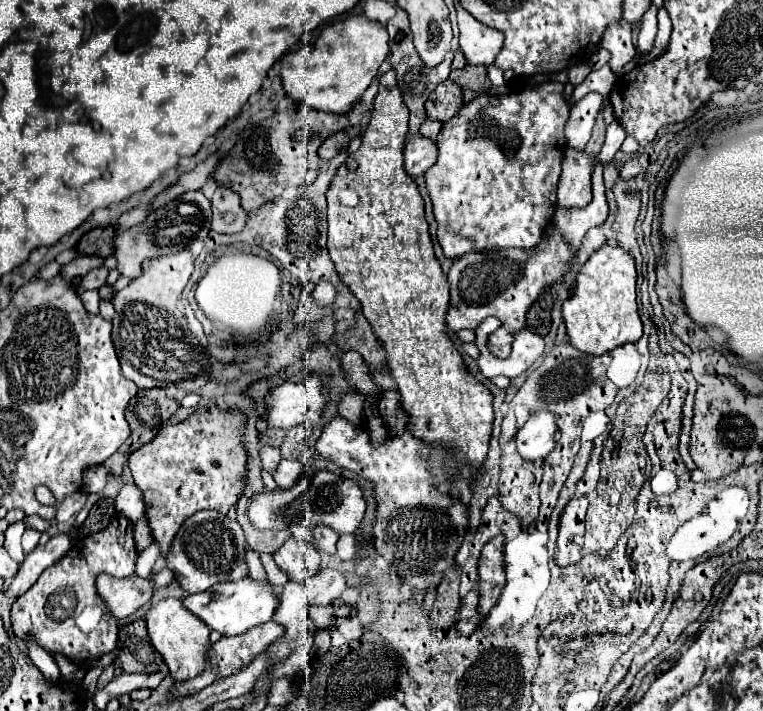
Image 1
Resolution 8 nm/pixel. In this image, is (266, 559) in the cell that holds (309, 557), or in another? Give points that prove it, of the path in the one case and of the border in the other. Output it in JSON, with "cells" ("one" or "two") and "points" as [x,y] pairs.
{"cells":"two","points":[[273,554],[277,566],[279,566],[279,568],[281,568],[281,570],[283,570],[283,572],[287,574],[287,576],[289,576],[290,581]]}

